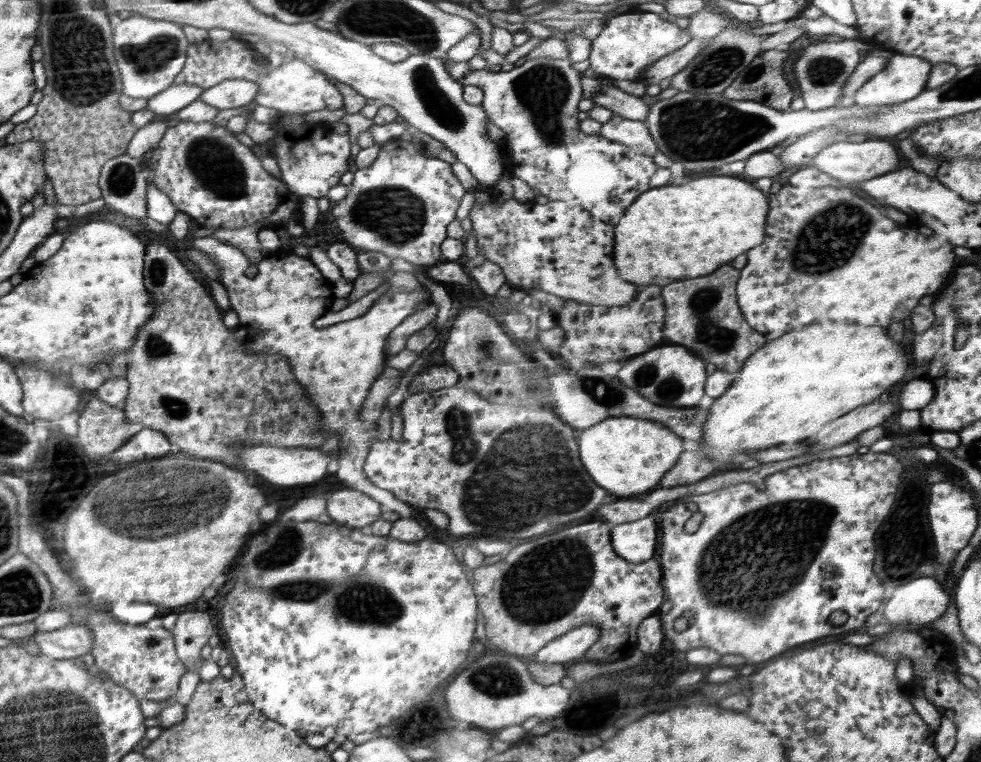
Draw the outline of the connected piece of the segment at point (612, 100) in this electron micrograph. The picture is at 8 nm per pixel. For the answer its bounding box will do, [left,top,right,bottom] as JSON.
[591,84,652,121]

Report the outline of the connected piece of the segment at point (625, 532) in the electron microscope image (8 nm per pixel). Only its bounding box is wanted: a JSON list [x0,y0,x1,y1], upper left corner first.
[611,516,658,564]

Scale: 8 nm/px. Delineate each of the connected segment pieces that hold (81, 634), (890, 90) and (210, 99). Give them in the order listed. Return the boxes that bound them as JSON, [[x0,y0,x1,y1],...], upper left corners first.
[[31,624,93,660],[854,53,933,106],[199,78,259,110]]

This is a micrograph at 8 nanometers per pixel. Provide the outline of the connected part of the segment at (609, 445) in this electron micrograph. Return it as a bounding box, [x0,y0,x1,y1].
[580,416,682,498]

